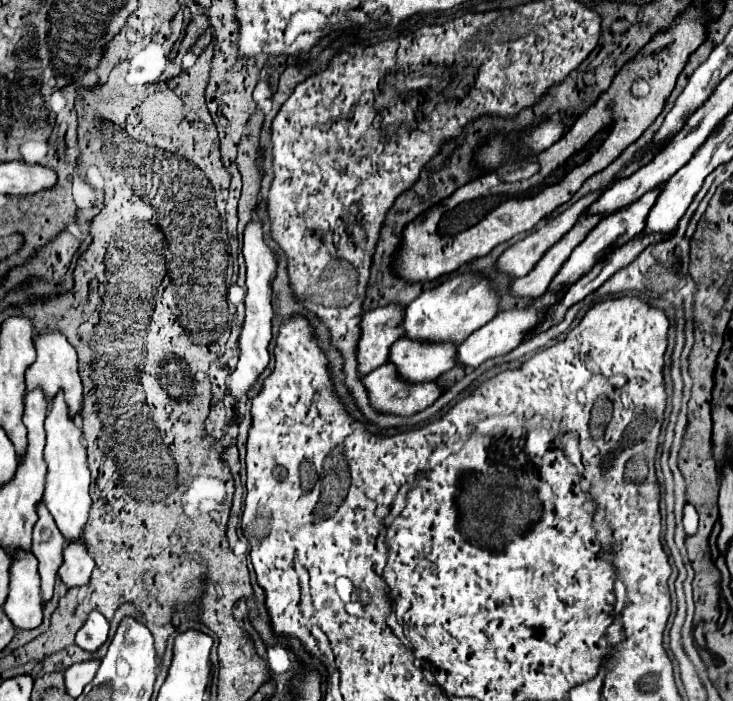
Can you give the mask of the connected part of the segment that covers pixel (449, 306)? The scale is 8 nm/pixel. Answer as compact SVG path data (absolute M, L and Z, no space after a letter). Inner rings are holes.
M462 274L452 276L444 284L422 292L412 304L408 304L402 320L404 338L418 342L434 342L434 344L460 344L474 330L484 326L496 316L498 300L490 290L486 278L478 274Z

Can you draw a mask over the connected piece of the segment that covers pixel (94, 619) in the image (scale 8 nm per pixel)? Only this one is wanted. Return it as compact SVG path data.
M92 612L76 634L76 644L88 652L98 650L108 638L108 620L100 612Z

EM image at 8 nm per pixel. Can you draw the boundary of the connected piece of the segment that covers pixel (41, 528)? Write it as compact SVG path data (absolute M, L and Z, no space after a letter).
M44 502L36 504L38 522L34 524L32 532L32 554L38 558L38 574L42 578L42 600L48 602L52 598L56 572L62 564L62 550L64 550L64 536L56 528L48 508Z

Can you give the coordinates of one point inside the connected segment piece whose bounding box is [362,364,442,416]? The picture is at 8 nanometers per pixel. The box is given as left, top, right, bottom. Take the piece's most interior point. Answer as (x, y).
(387, 396)

